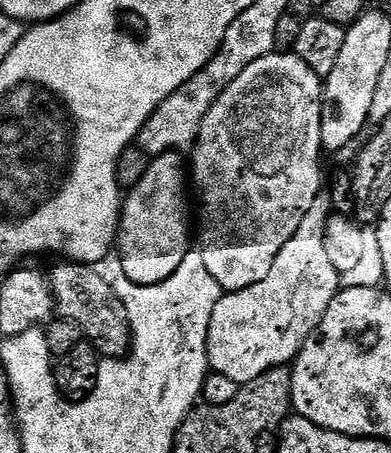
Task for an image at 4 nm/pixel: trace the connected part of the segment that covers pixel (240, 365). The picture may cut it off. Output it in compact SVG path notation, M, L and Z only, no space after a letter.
M327 197L316 198L314 204L310 204L310 212L302 216L298 232L294 232L294 236L286 240L286 248L278 252L274 268L270 268L270 276L250 288L225 293L218 300L208 329L208 364L215 373L230 376L230 380L241 384L253 382L275 366L288 366L300 353L308 337L316 331L326 308L330 308L334 296L342 289L342 276L334 264L330 264L330 256L326 256L324 229L332 213Z

